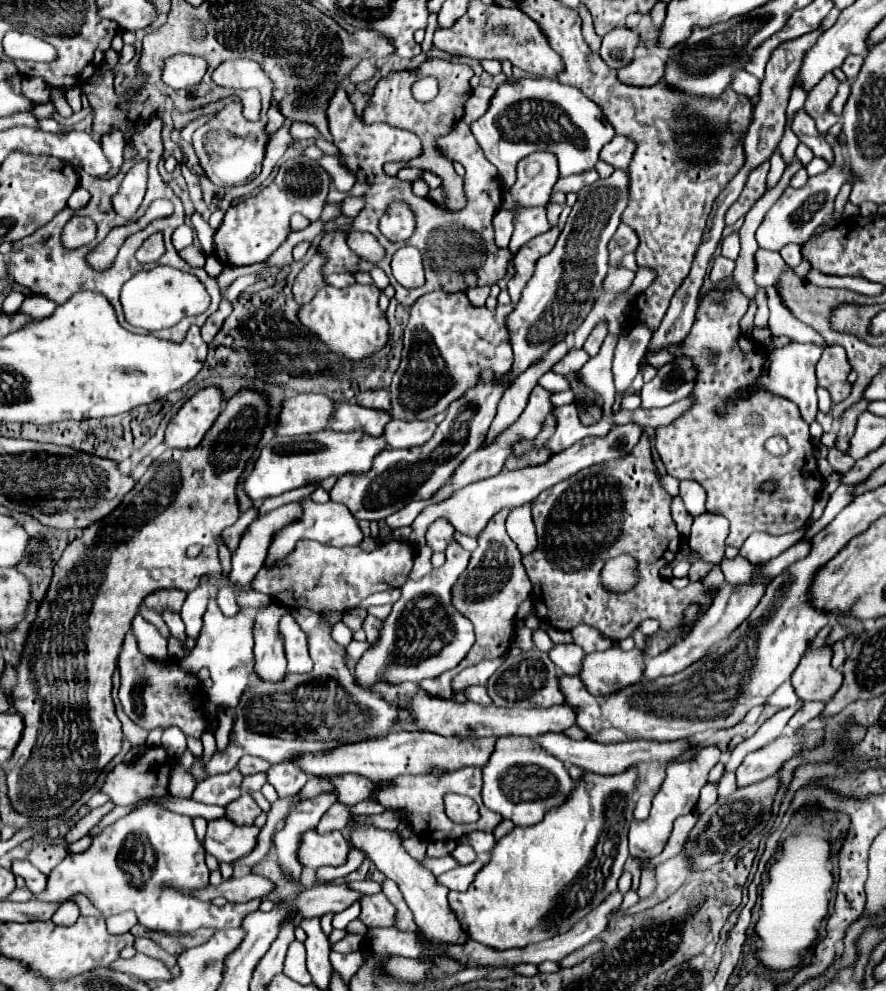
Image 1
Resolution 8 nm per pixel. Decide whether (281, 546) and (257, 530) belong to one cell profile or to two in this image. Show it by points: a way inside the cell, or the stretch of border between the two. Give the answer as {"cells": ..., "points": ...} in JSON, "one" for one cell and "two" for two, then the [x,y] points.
{"cells":"two","points":[[265,566],[265,556],[268,556],[268,549],[274,537],[290,523],[301,519],[304,512],[301,501]]}

